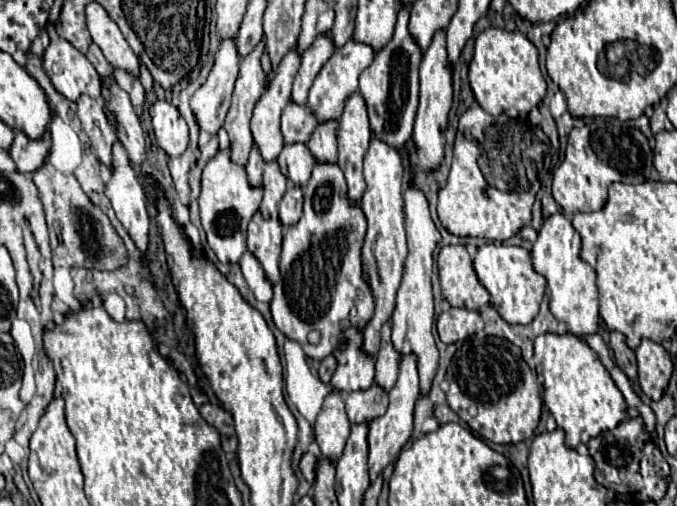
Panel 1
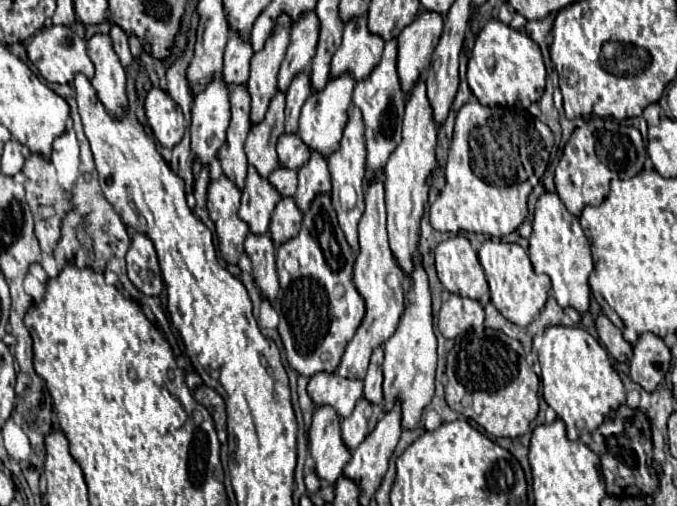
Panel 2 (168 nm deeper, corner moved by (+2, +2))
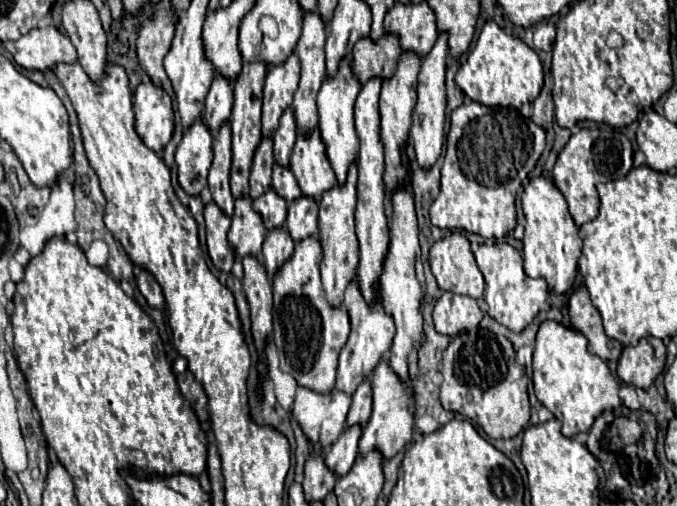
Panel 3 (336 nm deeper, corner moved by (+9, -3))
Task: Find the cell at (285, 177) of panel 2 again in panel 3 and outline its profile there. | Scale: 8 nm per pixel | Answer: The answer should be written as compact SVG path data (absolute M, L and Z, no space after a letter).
M269 188L265 194L261 194L257 200L253 200L253 208L261 212L261 218L265 220L267 230L279 228L285 224L287 216L287 202L281 198L273 188Z

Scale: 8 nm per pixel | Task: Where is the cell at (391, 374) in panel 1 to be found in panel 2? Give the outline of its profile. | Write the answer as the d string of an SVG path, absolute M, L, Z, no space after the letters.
M378 347L370 359L370 367L368 373L364 377L364 397L374 403L374 405L384 405L384 395L382 395L382 347Z

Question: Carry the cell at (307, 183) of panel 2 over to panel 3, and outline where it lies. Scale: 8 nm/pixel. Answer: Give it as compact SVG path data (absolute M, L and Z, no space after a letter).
M311 196L295 198L289 204L285 226L295 242L303 240L305 236L317 234L317 212L319 212L319 204Z

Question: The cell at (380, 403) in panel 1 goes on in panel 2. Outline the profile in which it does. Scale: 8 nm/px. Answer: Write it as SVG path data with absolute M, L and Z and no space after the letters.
M366 399L356 403L354 413L348 419L342 419L342 439L344 439L344 445L350 451L354 451L368 437L368 433L376 427L380 417L382 417L382 407L372 405Z

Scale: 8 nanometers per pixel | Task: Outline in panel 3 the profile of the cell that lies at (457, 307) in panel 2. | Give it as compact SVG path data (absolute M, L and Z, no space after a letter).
M443 292L443 296L435 302L433 322L435 330L445 336L457 336L461 332L477 328L483 312L477 300L469 296L459 296L453 292Z

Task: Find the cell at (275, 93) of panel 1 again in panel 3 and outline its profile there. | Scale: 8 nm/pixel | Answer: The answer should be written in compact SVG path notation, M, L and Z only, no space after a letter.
M265 136L261 144L255 150L253 166L251 166L251 178L249 178L249 196L255 200L265 192L265 188L271 188L271 168L273 168L273 140Z

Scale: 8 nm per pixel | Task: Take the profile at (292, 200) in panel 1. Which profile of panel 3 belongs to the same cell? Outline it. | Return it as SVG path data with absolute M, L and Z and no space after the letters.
M273 228L267 232L267 238L263 242L263 266L267 268L269 276L277 272L277 268L293 254L293 238L289 236L287 228Z

